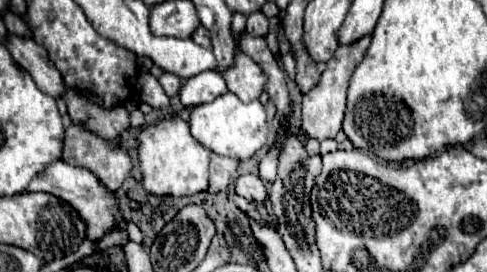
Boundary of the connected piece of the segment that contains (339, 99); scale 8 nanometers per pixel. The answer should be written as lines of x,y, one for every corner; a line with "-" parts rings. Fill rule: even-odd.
363,37
357,43
349,45
349,47
339,47
333,55
333,59
327,61
327,69
321,75
321,81
303,95
303,113
301,113
301,131
305,137
309,139
317,139
323,141
327,137
335,137
341,131
341,123
343,123
344,113
346,109
347,85
349,79
355,71
355,67
361,63
367,47
371,43
371,37

